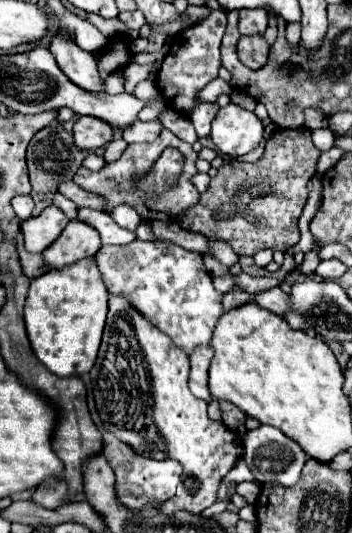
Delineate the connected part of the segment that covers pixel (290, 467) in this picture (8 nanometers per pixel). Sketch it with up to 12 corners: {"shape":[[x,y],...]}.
{"shape":[[274,426],[246,432],[258,482],[294,486],[308,460]]}

